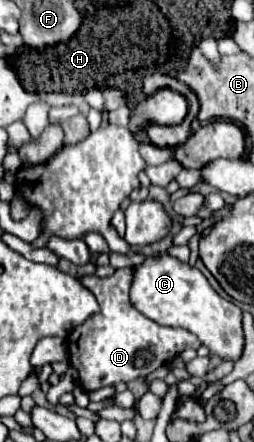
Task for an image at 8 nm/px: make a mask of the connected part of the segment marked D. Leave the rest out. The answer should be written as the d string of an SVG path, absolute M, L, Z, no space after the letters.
M116 269L116 273L106 279L94 275L82 277L80 281L94 293L94 297L100 303L100 313L90 315L66 337L70 365L78 371L78 385L84 391L96 391L122 381L128 383L170 363L174 355L182 353L184 349L198 349L202 345L198 337L194 337L186 329L158 325L130 305L130 269Z

